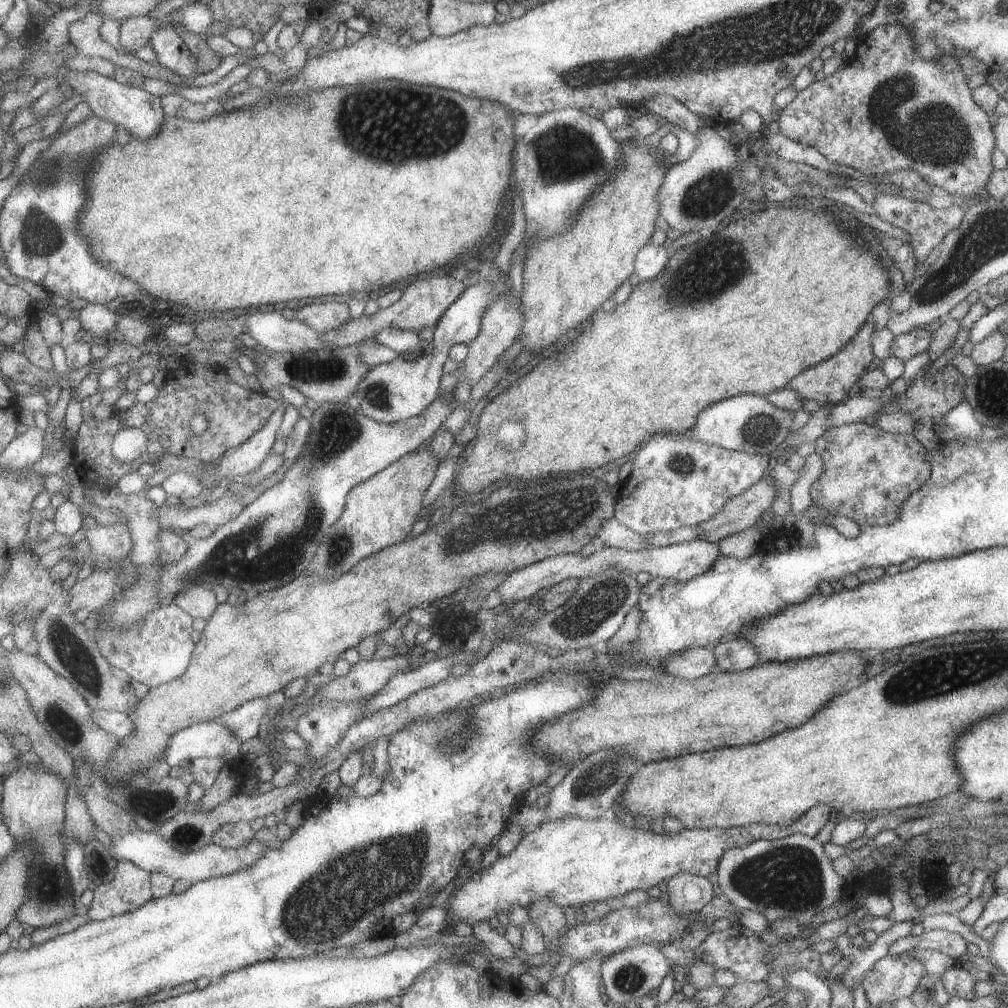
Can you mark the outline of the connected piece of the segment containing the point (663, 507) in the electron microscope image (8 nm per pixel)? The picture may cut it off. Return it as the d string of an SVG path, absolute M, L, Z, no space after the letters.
M659 434L650 438L646 446L636 450L632 473L616 488L615 518L618 524L648 537L652 532L664 532L682 527L697 526L712 518L724 504L742 494L746 488L758 482L768 471L769 455L750 455L721 446L698 441L691 435Z

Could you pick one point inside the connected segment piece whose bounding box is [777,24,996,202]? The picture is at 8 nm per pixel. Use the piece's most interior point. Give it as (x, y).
(887, 109)

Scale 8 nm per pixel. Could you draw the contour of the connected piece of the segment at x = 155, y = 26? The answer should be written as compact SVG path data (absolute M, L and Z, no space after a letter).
M150 16L126 18L121 23L121 48L128 53L138 52L153 41L154 35L161 31L164 23Z

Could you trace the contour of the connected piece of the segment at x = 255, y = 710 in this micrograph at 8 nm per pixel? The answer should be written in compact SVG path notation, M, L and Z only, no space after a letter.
M257 698L247 702L244 706L233 710L230 714L224 714L216 718L216 722L226 724L234 730L234 734L240 738L240 742L254 740L262 732L262 722L270 712L268 698Z

